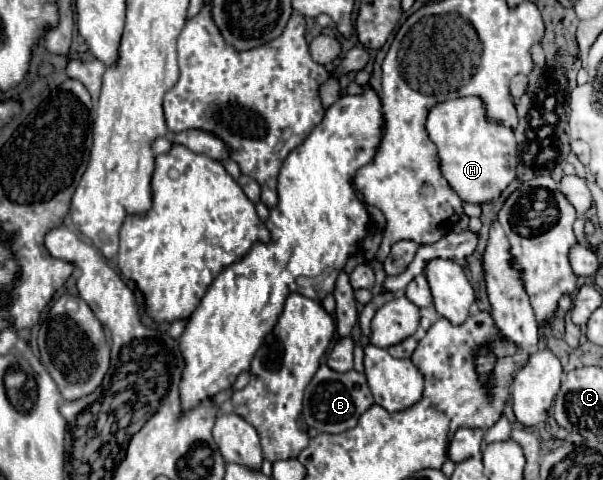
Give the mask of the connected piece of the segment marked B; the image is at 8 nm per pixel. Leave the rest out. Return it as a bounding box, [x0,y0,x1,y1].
[304,364,374,434]

